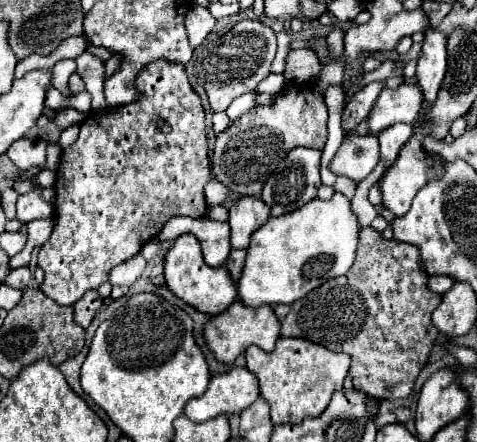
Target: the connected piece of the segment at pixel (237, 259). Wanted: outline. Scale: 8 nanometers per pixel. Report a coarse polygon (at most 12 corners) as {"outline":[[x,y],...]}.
{"outline":[[231,249],[227,259],[227,269],[231,279],[237,283],[243,265],[245,251]]}

